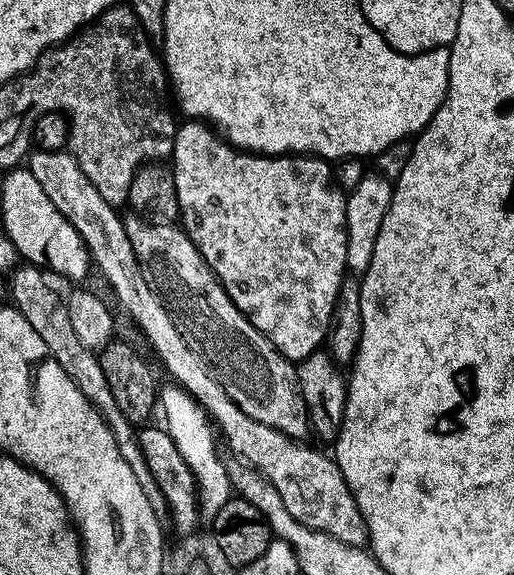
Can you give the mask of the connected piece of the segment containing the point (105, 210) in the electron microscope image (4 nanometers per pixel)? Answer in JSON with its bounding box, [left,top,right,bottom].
[28,149,369,546]

